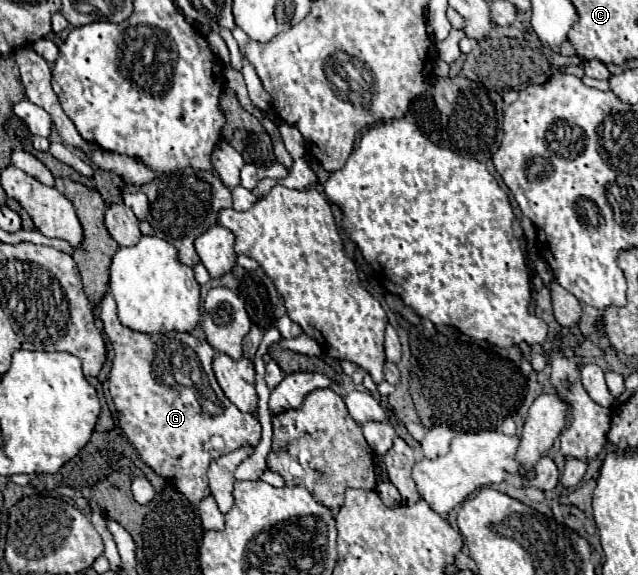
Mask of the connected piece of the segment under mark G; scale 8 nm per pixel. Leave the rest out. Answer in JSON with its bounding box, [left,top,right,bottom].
[99,292,261,504]

